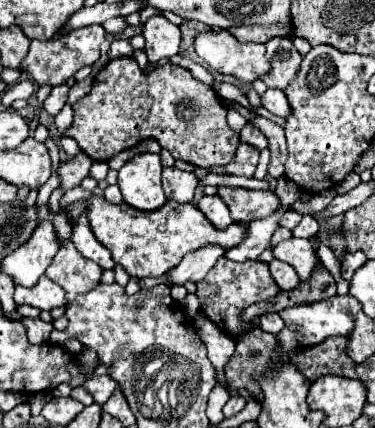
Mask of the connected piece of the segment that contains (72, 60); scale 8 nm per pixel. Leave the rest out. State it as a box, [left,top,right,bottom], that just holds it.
[24,25,104,85]

